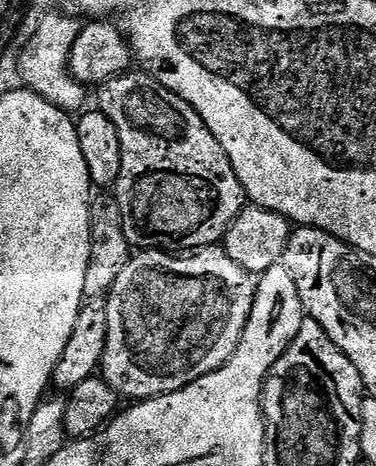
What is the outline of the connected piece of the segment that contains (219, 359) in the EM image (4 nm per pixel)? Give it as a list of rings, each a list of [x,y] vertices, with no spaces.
[[[207,245],[205,249],[198,249],[189,252],[187,255],[177,255],[172,251],[163,249],[146,249],[137,252],[126,263],[126,268],[122,270],[122,275],[118,275],[114,287],[109,291],[106,304],[108,306],[108,318],[106,319],[106,351],[104,352],[104,363],[102,366],[102,376],[121,398],[132,397],[133,402],[146,401],[150,397],[161,397],[167,393],[178,391],[214,371],[218,371],[234,355],[238,343],[242,339],[242,331],[250,319],[250,311],[254,307],[256,298],[257,278],[246,272],[226,251],[219,245]]]

